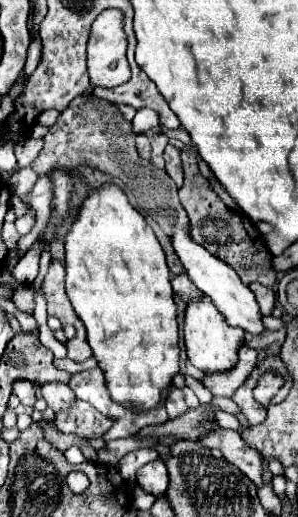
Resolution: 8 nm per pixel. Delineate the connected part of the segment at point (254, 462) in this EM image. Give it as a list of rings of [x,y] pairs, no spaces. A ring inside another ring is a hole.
[[[218,429],[218,433],[212,431],[210,435],[202,437],[200,441],[202,441],[202,445],[206,445],[210,449],[218,447],[224,453],[226,461],[230,461],[246,477],[250,477],[256,483],[256,487],[262,487],[264,479],[262,479],[262,459],[260,459],[260,453],[256,449],[248,447],[246,441],[242,441],[242,437],[236,431],[232,431],[232,429]]]

